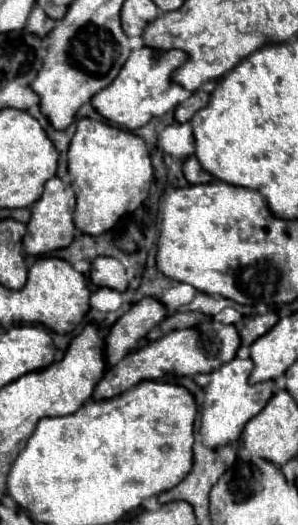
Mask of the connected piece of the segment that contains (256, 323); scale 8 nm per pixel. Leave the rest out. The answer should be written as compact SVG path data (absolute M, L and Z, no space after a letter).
M275 310L267 312L267 314L253 314L245 318L245 340L237 352L239 358L245 358L249 354L249 346L253 344L253 340L257 340L259 336L263 336L265 332L269 332L269 328L273 328L273 324L277 324L279 314Z

